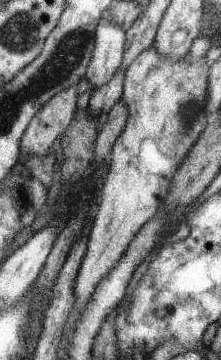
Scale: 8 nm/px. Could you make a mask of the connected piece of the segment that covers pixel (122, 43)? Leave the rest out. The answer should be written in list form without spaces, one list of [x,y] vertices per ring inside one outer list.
[[[102,16],[98,21],[97,35],[94,36],[96,47],[85,77],[94,89],[108,85],[121,68],[126,49],[126,32],[108,17]]]

